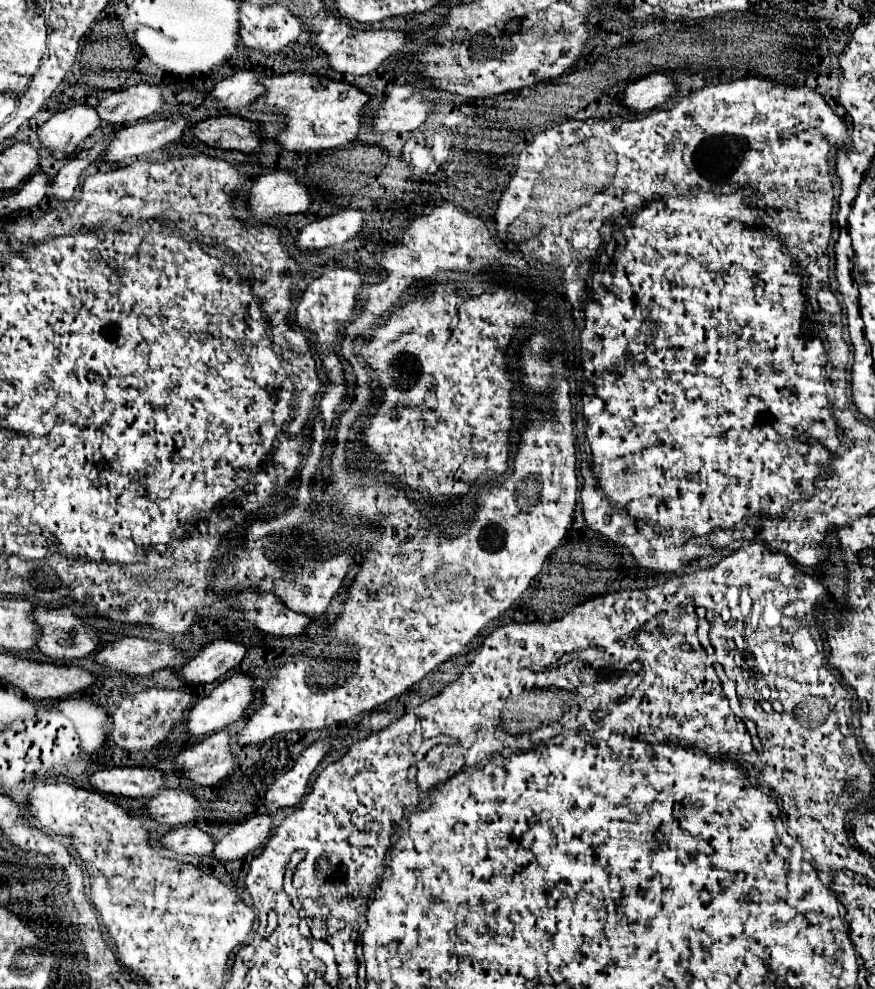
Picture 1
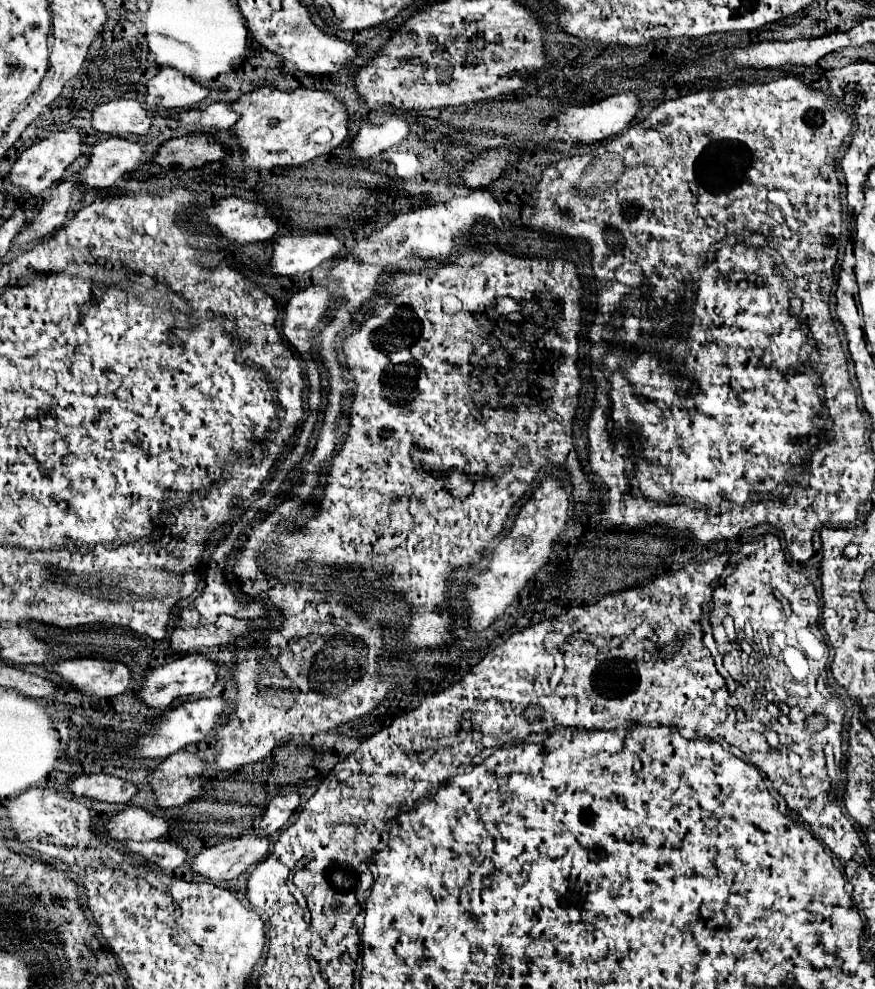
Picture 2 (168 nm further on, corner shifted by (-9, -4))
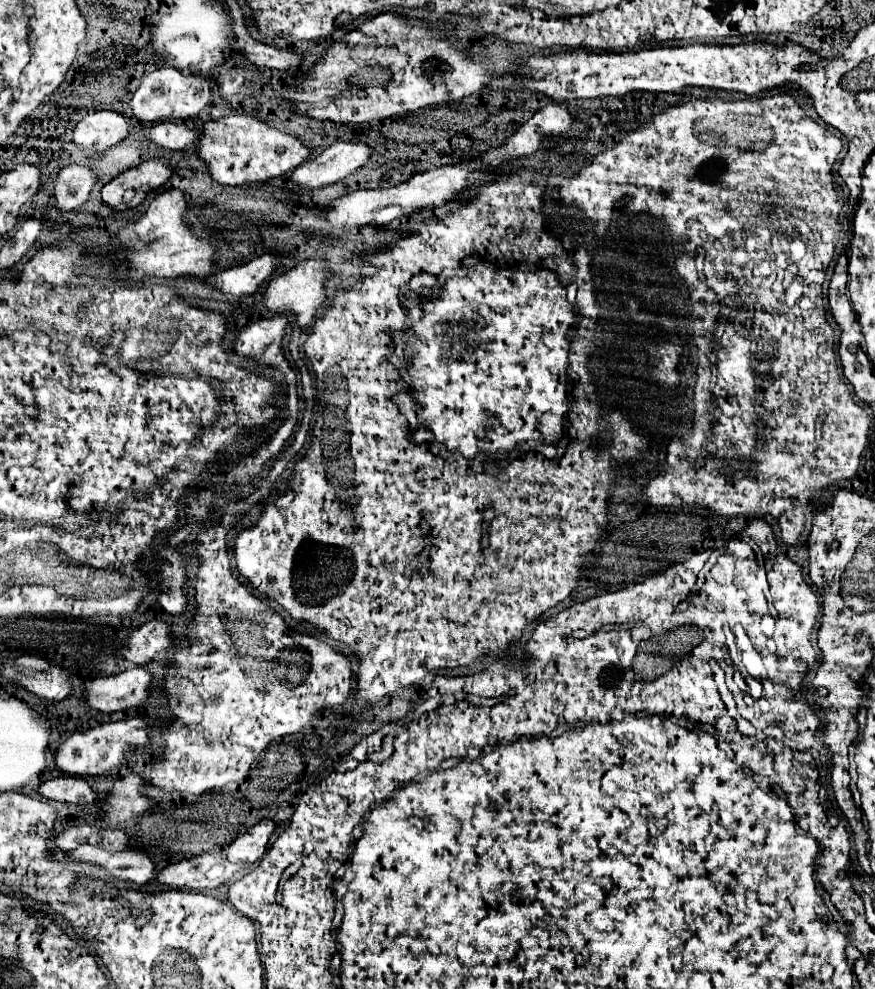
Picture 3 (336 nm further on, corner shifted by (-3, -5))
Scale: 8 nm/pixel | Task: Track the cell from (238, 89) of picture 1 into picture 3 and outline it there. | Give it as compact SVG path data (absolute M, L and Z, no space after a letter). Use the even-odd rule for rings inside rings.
M160 122L146 132L146 138L158 148L174 152L174 150L184 150L190 144L196 146L196 142L200 140L200 130L188 130L188 126L184 124Z

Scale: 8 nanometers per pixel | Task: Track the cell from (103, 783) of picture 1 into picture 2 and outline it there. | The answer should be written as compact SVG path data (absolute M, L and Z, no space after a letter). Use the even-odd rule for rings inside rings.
M106 773L78 775L68 783L68 787L76 797L88 797L118 805L126 805L138 793L138 787L132 781L124 781Z

